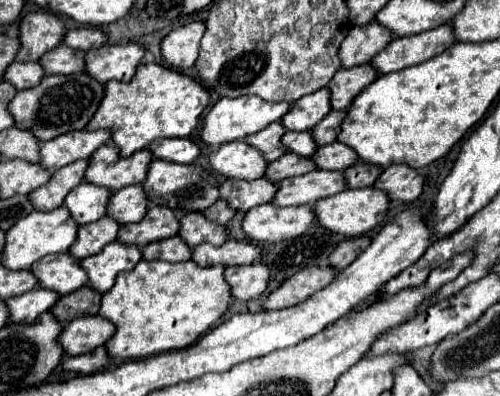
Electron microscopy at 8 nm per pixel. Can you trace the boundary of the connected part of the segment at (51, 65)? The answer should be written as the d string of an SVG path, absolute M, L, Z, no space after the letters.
M58 45L38 61L44 69L44 75L70 75L84 69L84 53L74 51L66 45Z

